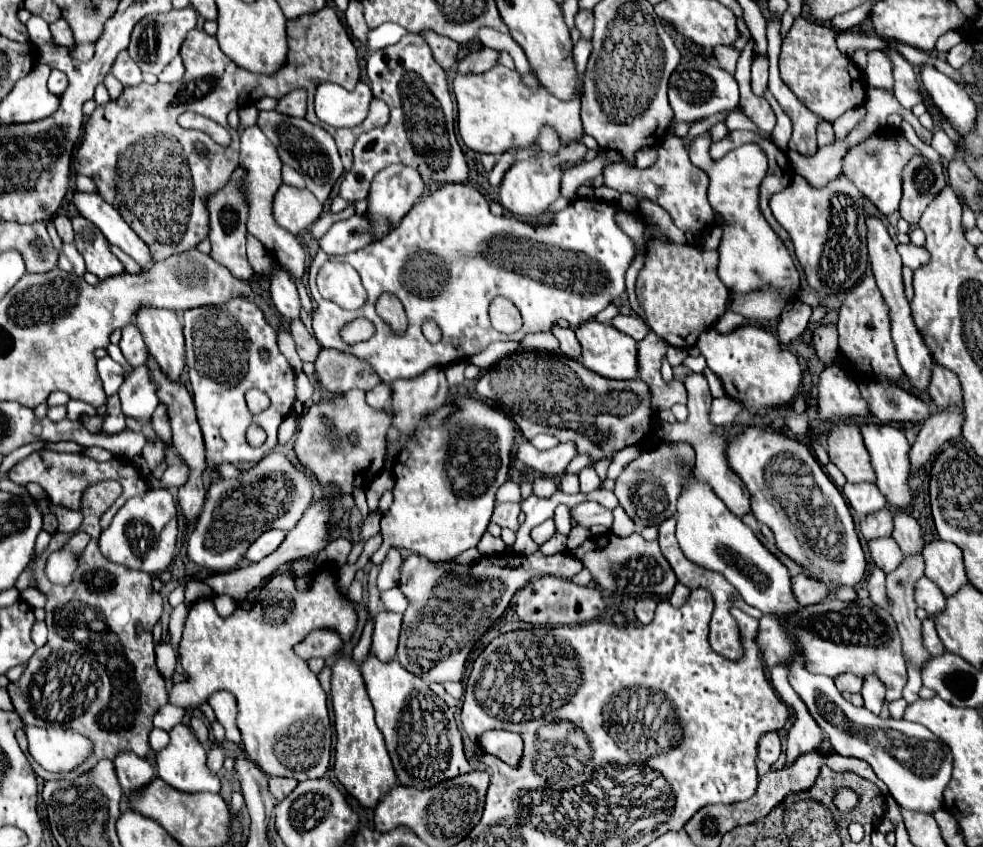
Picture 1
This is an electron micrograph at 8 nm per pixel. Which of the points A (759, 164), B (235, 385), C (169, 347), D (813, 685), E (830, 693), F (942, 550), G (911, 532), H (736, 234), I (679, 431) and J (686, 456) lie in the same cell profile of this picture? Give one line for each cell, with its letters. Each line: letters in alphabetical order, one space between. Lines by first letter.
A H
B
C
D E
F
G
I
J

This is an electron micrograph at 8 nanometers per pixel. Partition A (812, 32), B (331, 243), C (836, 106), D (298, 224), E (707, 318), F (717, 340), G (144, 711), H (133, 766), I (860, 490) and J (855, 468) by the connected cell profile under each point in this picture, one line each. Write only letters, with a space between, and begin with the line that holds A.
A C
B
D
E
F
G
H
I
J

